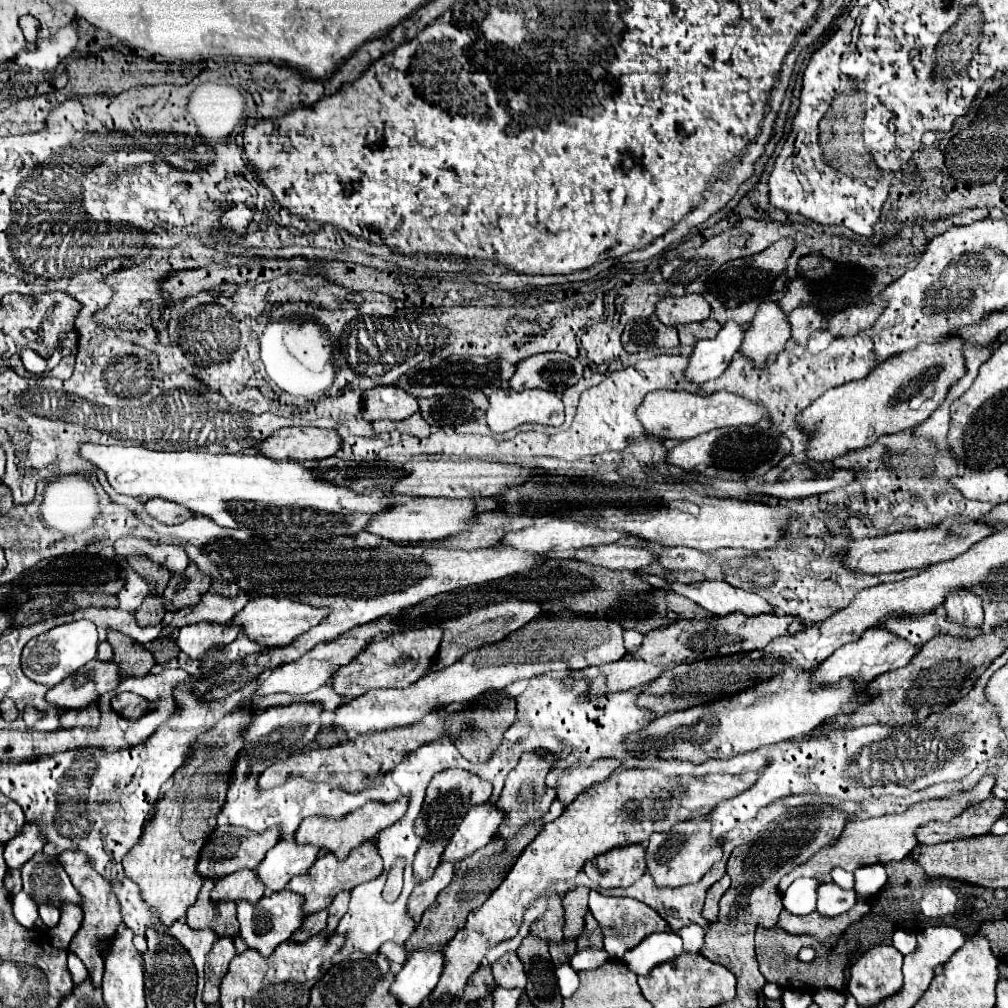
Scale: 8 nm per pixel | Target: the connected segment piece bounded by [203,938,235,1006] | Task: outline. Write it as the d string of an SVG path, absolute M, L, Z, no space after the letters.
M219 938L205 962L205 990L203 990L203 1002L215 1004L219 1000L219 984L221 978L227 974L227 966L231 958L235 956L235 946L231 938Z

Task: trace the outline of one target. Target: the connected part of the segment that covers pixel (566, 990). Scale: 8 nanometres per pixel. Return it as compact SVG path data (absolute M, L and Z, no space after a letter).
M561 964L561 966L557 966L555 974L557 974L561 996L563 998L573 996L577 992L577 988L579 988L579 976L577 976L577 972L569 964Z

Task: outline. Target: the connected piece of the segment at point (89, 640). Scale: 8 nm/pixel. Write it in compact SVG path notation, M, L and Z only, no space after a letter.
M77 620L71 624L57 626L37 638L33 638L25 648L23 648L23 672L27 678L35 680L37 684L47 684L55 686L63 678L71 676L77 672L77 668L85 666L89 660L97 656L97 626L89 620Z

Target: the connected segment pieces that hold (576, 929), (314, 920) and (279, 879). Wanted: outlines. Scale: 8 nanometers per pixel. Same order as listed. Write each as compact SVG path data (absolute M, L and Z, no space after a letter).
M577 886L569 890L563 898L563 908L565 908L565 940L575 940L583 928L585 928L585 916L589 912L587 908L587 896L589 888Z
M319 910L311 916L307 916L303 922L301 922L301 928L297 928L297 932L293 932L293 942L305 942L309 940L311 936L317 936L325 930L325 922L327 922L327 910Z
M293 838L273 846L259 864L259 868L255 868L257 878L265 886L265 894L285 890L287 882L293 876L305 874L311 868L311 864L317 860L317 854L319 848L309 844L301 846Z

